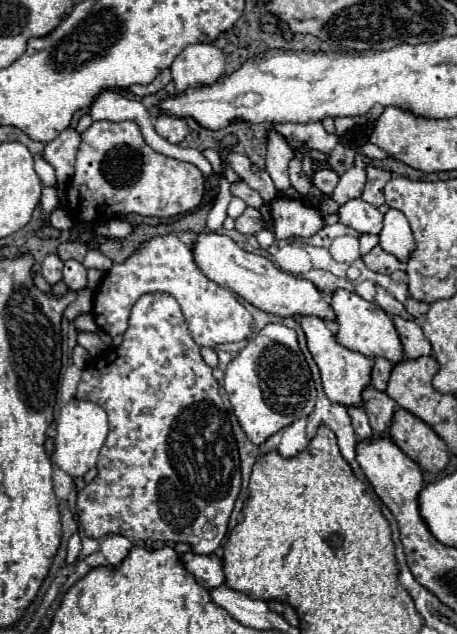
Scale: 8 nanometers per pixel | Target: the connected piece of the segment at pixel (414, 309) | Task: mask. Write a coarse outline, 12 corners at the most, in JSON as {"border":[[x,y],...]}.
{"border":[[408,299],[406,311],[420,317],[428,311],[428,303]]}

